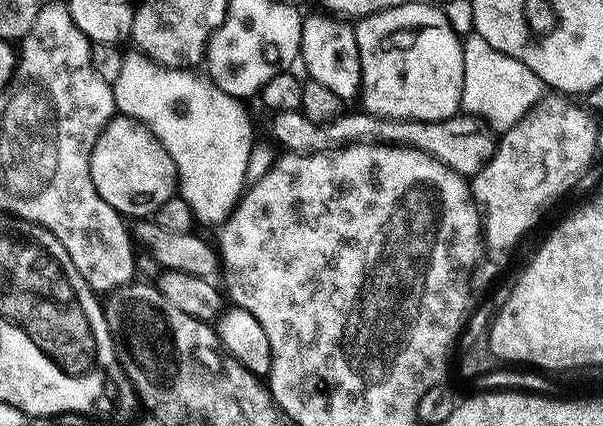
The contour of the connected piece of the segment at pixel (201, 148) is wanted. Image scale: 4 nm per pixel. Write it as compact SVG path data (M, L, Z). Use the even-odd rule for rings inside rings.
M137 52L127 53L124 68L112 83L114 109L119 115L137 118L158 137L176 164L181 198L191 206L195 219L218 224L244 193L246 169L254 150L254 128L237 114L237 99L194 74L157 66Z

